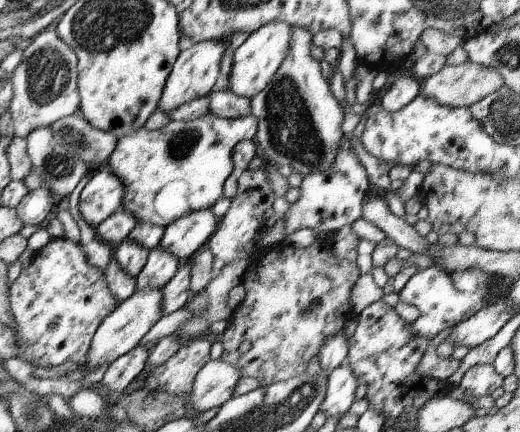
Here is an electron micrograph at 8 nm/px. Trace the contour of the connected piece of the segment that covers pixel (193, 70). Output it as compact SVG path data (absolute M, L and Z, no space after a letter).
M203 41L203 43L197 43L197 45L183 45L179 57L171 65L171 73L165 81L161 99L157 103L157 111L163 111L165 115L169 115L177 107L183 107L189 101L195 101L199 97L209 95L209 91L217 83L217 75L219 75L219 67L221 67L221 55L223 55L225 47L227 45L213 43L213 41Z

